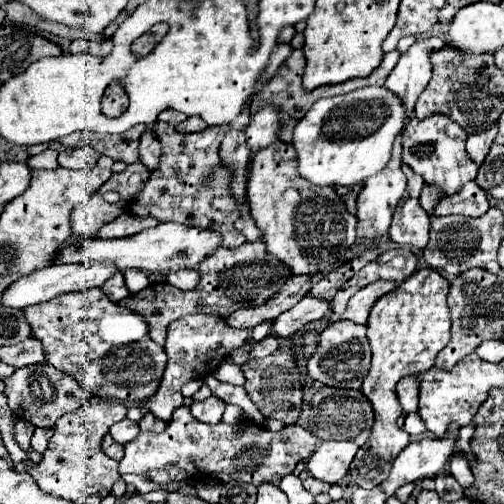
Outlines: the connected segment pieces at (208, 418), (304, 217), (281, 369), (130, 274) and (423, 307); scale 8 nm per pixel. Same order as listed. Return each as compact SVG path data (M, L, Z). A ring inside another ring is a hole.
M208 397L204 401L194 401L190 405L192 415L198 421L204 421L204 423L210 423L210 425L214 425L214 423L218 423L222 419L224 407L226 407L226 403L222 399L218 399L218 397Z
M274 141L254 153L246 181L250 215L262 231L266 251L288 267L292 275L322 275L352 257L350 249L356 239L356 217L346 211L332 187L314 187L302 181L294 169L294 161L294 147L284 141ZM290 189L300 193L298 201L284 197Z
M280 347L276 353L264 359L250 359L242 365L246 377L246 393L266 419L278 419L284 425L294 425L302 409L302 377L294 365L294 355L288 347Z
M128 269L124 273L124 277L126 277L126 287L130 289L130 293L138 293L138 291L142 291L150 283L148 277L146 277L146 273L134 271L134 269Z
M420 269L406 281L402 281L394 291L376 299L368 317L368 341L372 349L372 365L362 383L362 393L372 401L376 421L372 427L372 437L364 445L366 453L358 453L350 465L352 481L362 489L372 489L382 483L394 457L410 443L410 435L396 425L402 407L396 399L396 383L406 375L418 375L434 365L438 351L442 351L450 341L450 313L446 305L450 283L436 269Z

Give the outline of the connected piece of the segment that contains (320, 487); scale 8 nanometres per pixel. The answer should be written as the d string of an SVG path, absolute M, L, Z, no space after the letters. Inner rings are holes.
M309 476L305 481L303 481L305 489L308 489L314 496L318 493L328 492L331 485L324 483L312 476Z

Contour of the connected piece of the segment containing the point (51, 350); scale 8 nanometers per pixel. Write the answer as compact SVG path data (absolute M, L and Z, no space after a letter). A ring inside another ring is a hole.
M86 289L78 293L58 295L46 303L30 305L24 309L24 317L32 329L32 337L42 341L46 363L80 381L96 397L112 401L144 401L150 397L150 393L154 393L154 389L158 389L158 381L162 379L168 357L160 345L154 345L154 341L150 341L144 317L126 311L126 307L112 303L102 293L102 289Z

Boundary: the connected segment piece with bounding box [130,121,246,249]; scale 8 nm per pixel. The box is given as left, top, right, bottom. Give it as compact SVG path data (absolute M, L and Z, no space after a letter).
M156 121L152 131L162 145L160 165L152 171L144 189L130 203L130 213L140 217L158 217L160 223L172 221L210 229L222 237L222 247L238 249L246 239L232 227L242 215L242 209L230 201L230 193L226 193L226 177L222 177L222 165L218 165L218 147L226 127L208 127L200 133L184 135L172 125Z

